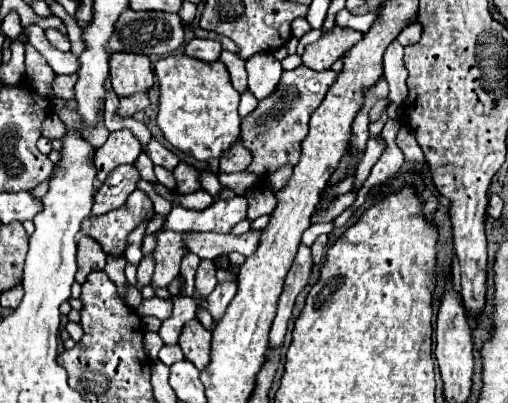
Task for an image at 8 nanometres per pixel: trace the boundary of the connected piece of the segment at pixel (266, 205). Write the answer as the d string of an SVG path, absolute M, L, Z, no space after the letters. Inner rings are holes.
M255 188L253 192L249 192L249 206L247 206L247 218L255 220L257 216L265 216L271 214L275 208L277 200L275 194L269 188Z

